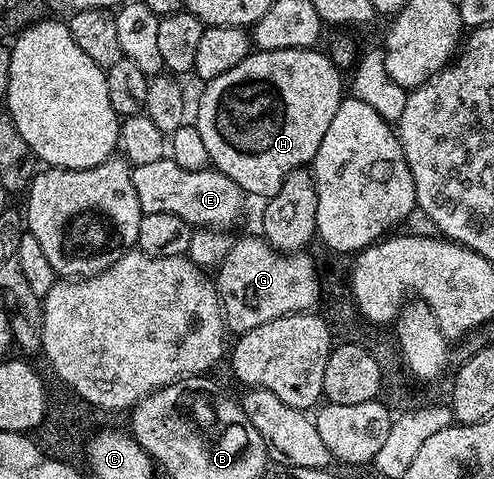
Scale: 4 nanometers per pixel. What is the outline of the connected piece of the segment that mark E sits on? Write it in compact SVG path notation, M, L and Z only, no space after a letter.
M163 159L143 166L133 166L132 187L136 187L136 199L140 201L143 213L171 213L180 215L192 227L226 227L229 221L234 221L242 213L242 200L244 194L242 188L228 175L224 175L219 169L207 167L200 171L184 171L177 163L169 159Z

